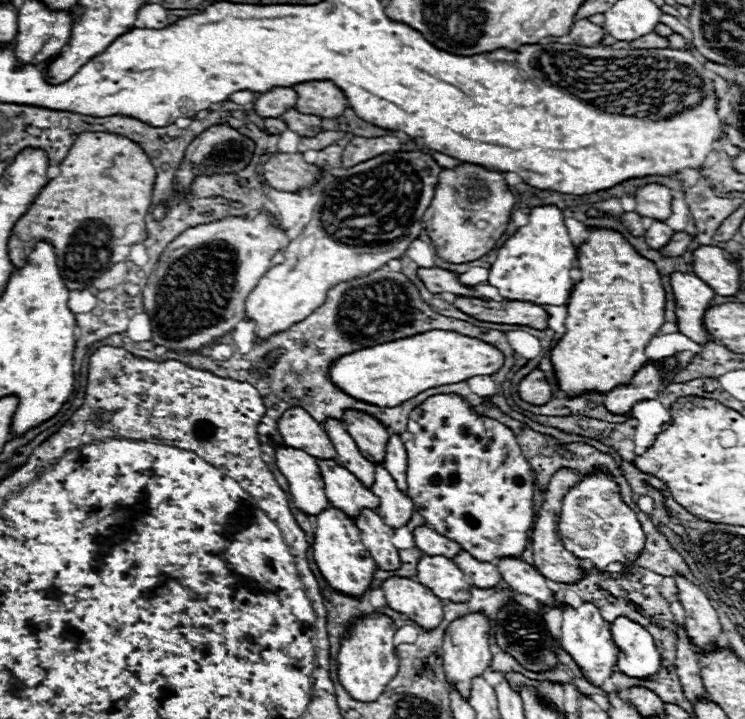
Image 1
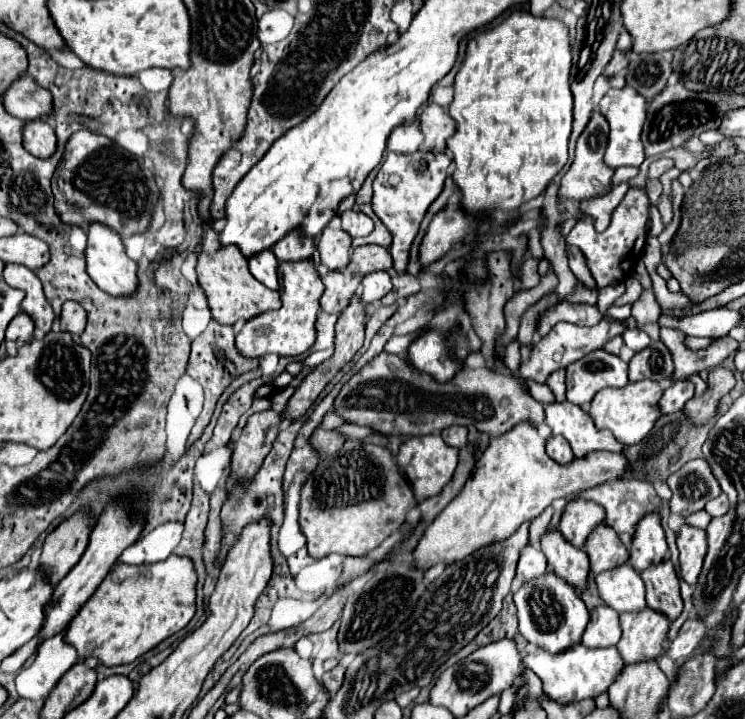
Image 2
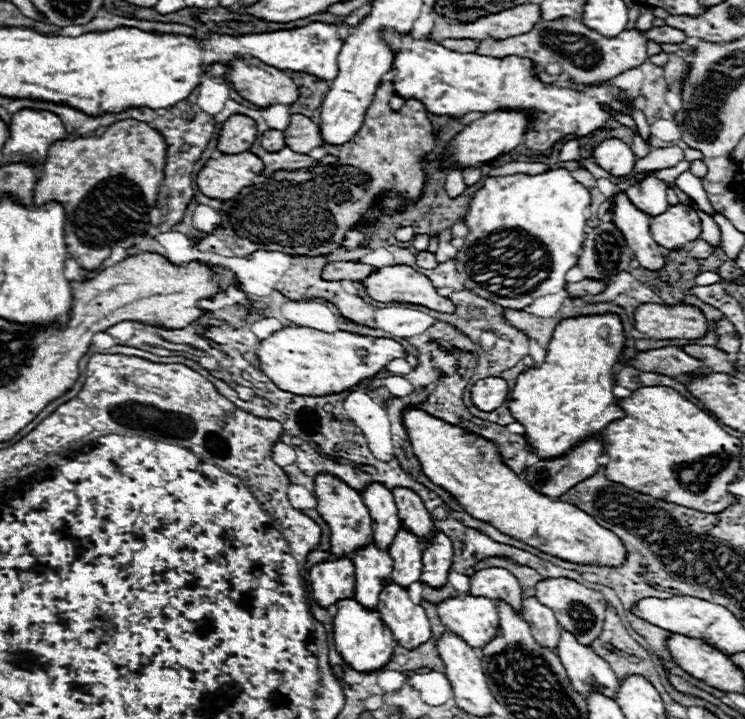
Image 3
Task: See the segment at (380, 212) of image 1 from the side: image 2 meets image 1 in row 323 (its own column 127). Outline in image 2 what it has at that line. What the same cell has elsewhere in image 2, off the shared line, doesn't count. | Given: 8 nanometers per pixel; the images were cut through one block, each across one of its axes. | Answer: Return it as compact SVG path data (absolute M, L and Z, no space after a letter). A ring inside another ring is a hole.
M90 224L88 228L88 248L86 248L86 264L90 278L112 296L130 296L138 288L138 264L126 256L124 244L120 236L102 224Z

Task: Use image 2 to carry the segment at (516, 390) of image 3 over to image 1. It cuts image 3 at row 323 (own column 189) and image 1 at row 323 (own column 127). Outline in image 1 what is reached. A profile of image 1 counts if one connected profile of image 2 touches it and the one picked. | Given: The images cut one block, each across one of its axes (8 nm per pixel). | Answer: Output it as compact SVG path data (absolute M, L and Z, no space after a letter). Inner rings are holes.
M586 226L588 242L578 248L578 270L580 280L574 286L574 292L568 300L568 316L564 320L566 334L562 340L552 348L552 364L556 370L560 390L568 392L570 396L580 394L586 390L608 392L614 386L626 384L636 370L646 364L646 344L654 338L664 324L664 306L666 306L666 292L660 282L660 272L654 262L640 256L628 240L608 228L594 228Z

